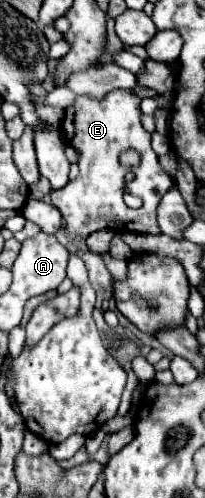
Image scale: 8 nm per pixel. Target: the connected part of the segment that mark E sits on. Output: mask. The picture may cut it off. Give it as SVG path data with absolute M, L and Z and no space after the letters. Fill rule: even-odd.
M111 91L111 93L109 93L105 99L103 99L103 101L95 101L95 99L87 99L87 97L79 97L79 99L75 101L75 115L73 115L73 127L75 127L75 129L73 129L73 135L67 135L67 141L69 141L69 145L71 145L71 147L75 147L75 149L79 151L79 175L77 175L77 179L69 181L65 187L61 187L61 189L57 189L57 191L53 191L53 193L51 193L51 203L53 203L53 205L59 209L59 211L61 211L63 219L65 219L65 223L67 223L67 225L65 225L65 233L67 233L67 237L69 237L69 239L73 239L73 241L77 241L77 239L83 239L83 241L85 241L85 239L87 239L91 233L95 233L95 231L101 231L101 229L127 229L127 231L133 231L133 233L151 233L151 235L155 235L155 233L161 233L161 229L159 229L159 225L157 225L157 205L159 205L161 197L163 197L163 195L165 195L165 193L167 193L167 191L169 191L169 189L175 185L175 181L173 181L173 177L169 177L169 175L167 175L167 173L161 169L161 165L157 163L157 155L155 155L155 151L151 149L151 135L149 135L149 133L143 129L143 125L141 125L141 109L139 109L139 103L141 103L141 99L139 99L137 95L133 95L133 93L129 93L129 91ZM125 149L137 149L137 151L143 155L143 161L141 161L141 165L137 165L137 167L133 167L133 169L127 169L127 167L123 167L123 165L117 161L117 157L119 157L119 155L121 155L121 151L125 151ZM127 173L133 173L133 181L131 181L131 183L127 183L127 181L125 181L125 175L127 175ZM123 193L131 193L131 195L139 197L139 199L143 201L143 205L141 205L139 209L129 209L129 207L125 205L125 201L123 201Z

